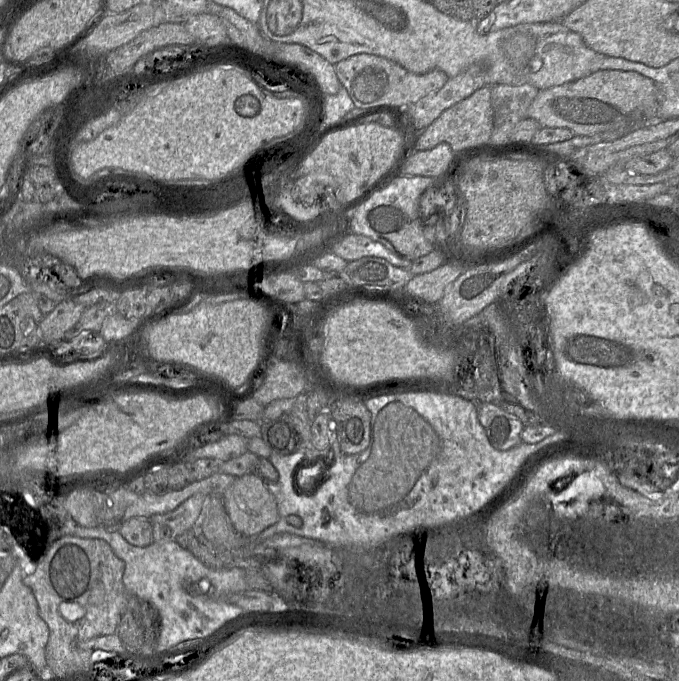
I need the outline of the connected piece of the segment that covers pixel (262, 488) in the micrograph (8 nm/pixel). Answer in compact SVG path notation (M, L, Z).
M257 473L236 477L222 499L235 531L243 536L256 536L278 520L275 497Z

